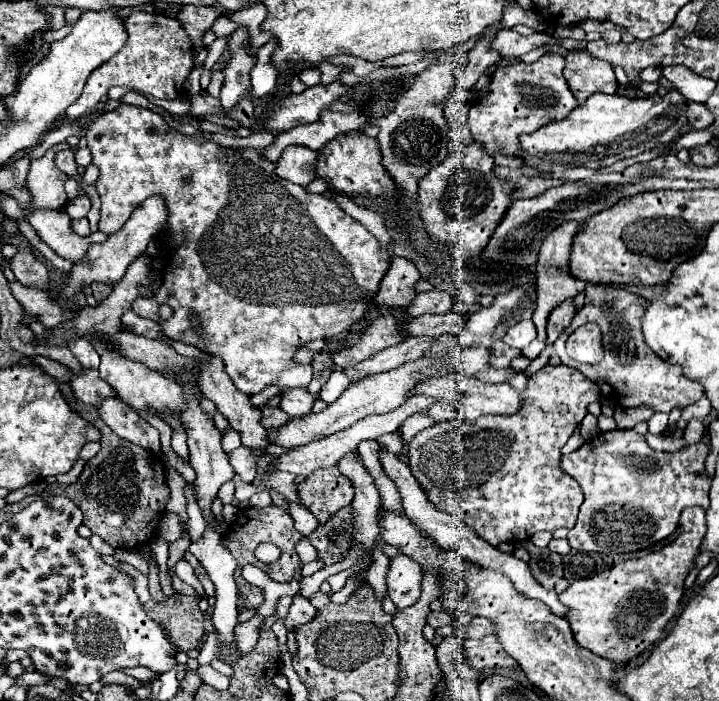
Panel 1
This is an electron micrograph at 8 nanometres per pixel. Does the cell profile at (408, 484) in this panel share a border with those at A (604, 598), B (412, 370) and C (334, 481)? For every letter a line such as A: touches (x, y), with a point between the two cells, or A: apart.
A: touches (562, 605)
B: apart
C: apart

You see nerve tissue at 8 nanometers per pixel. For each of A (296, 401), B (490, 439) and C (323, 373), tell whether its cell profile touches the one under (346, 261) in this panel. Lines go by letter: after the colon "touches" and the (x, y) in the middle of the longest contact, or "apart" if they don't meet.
A: touches (293, 387)
B: apart
C: touches (311, 375)

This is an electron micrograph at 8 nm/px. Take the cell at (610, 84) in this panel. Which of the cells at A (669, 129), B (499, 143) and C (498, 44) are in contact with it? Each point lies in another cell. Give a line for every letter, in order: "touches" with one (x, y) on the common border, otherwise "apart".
A: touches (595, 93)
B: touches (567, 83)
C: touches (577, 47)

